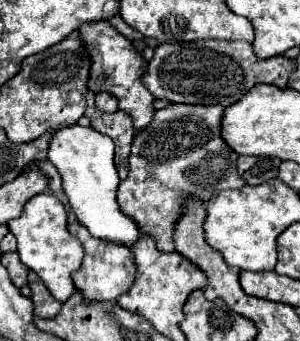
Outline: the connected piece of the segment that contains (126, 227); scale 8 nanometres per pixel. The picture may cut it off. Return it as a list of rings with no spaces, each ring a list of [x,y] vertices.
[[[64,126],[58,128],[48,146],[48,160],[56,166],[62,188],[68,196],[68,204],[74,210],[80,224],[84,224],[94,238],[118,242],[124,246],[132,246],[140,230],[136,222],[124,216],[116,204],[116,188],[118,188],[118,172],[114,166],[114,142],[112,138],[82,126]]]

